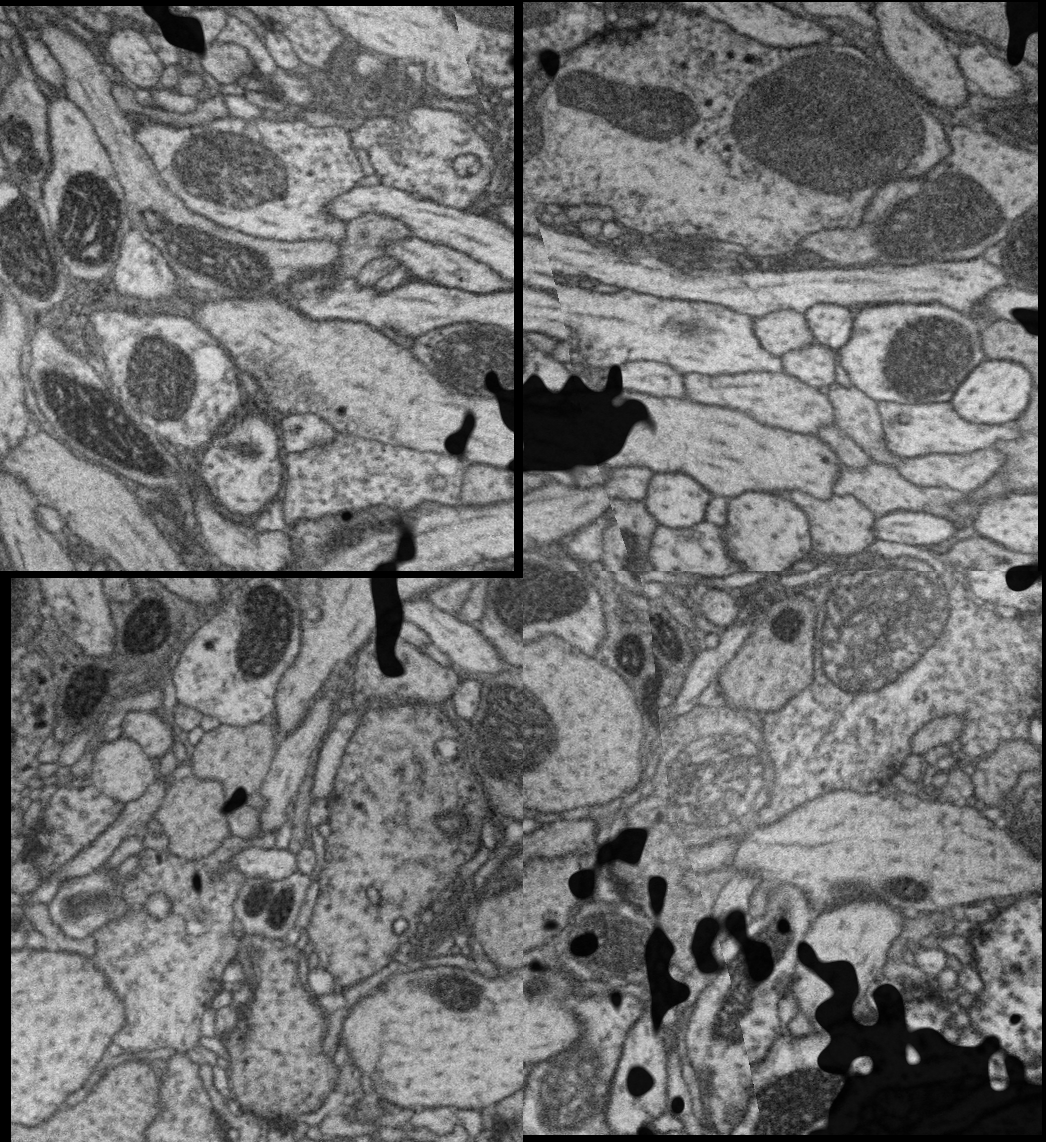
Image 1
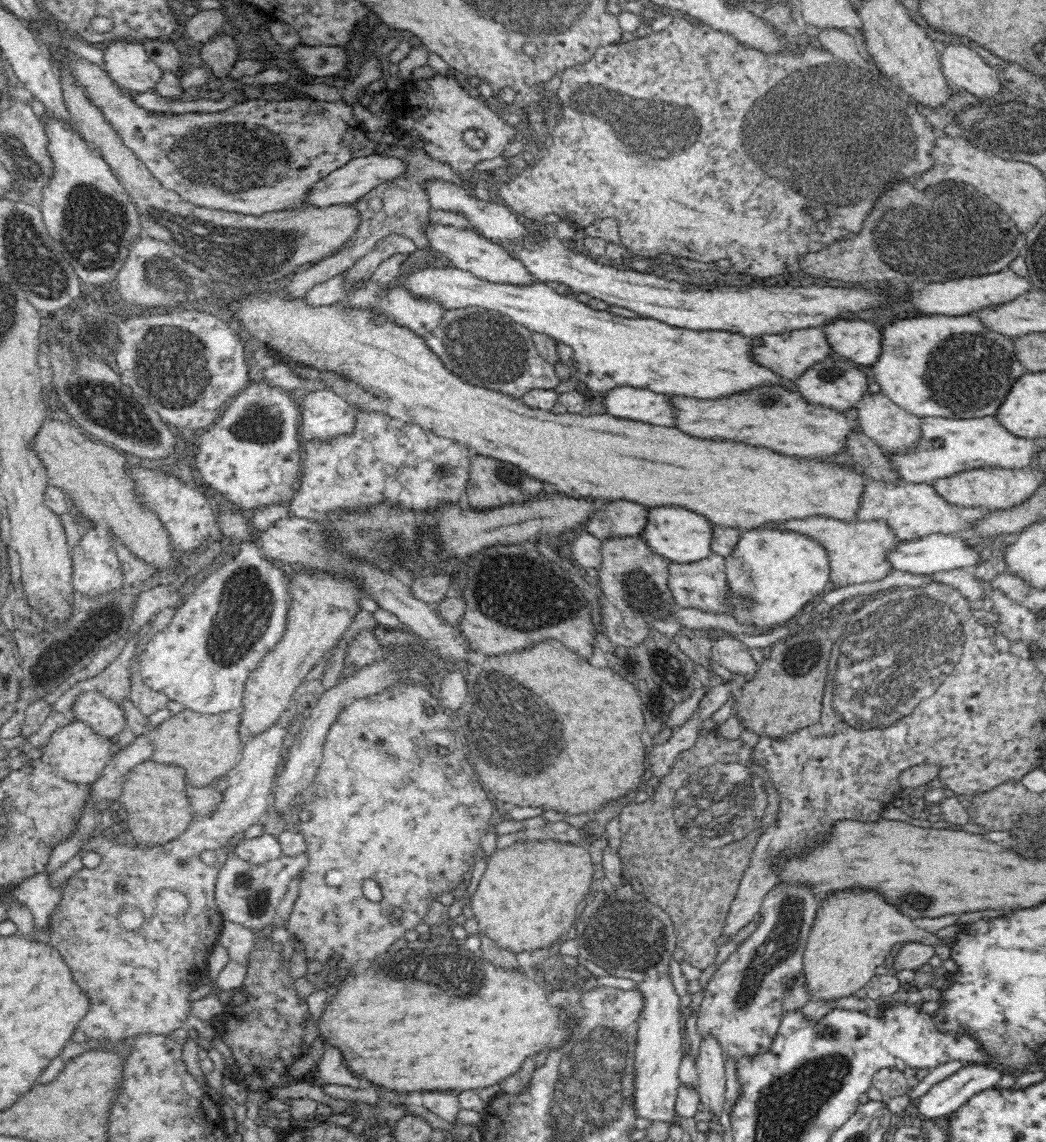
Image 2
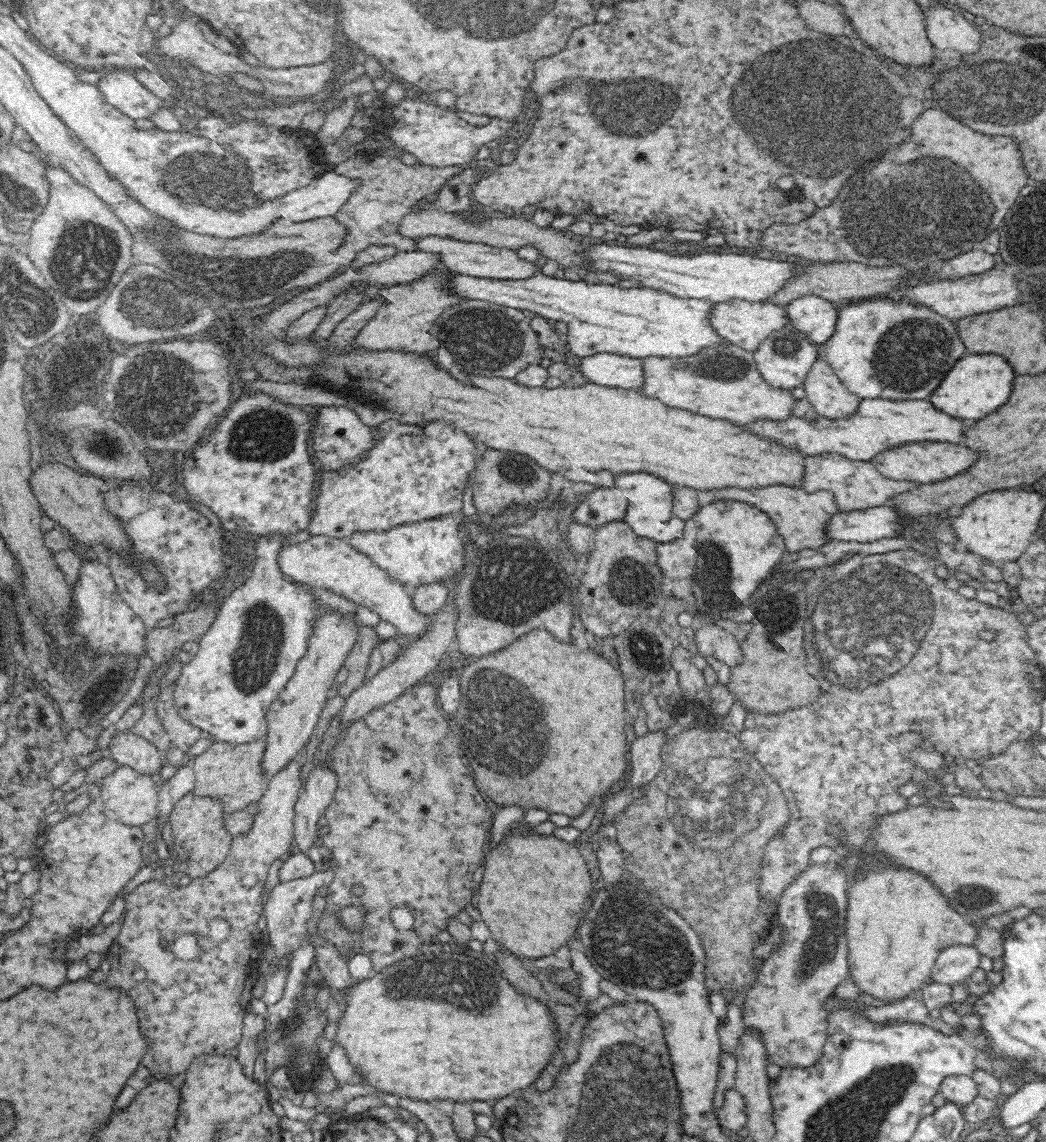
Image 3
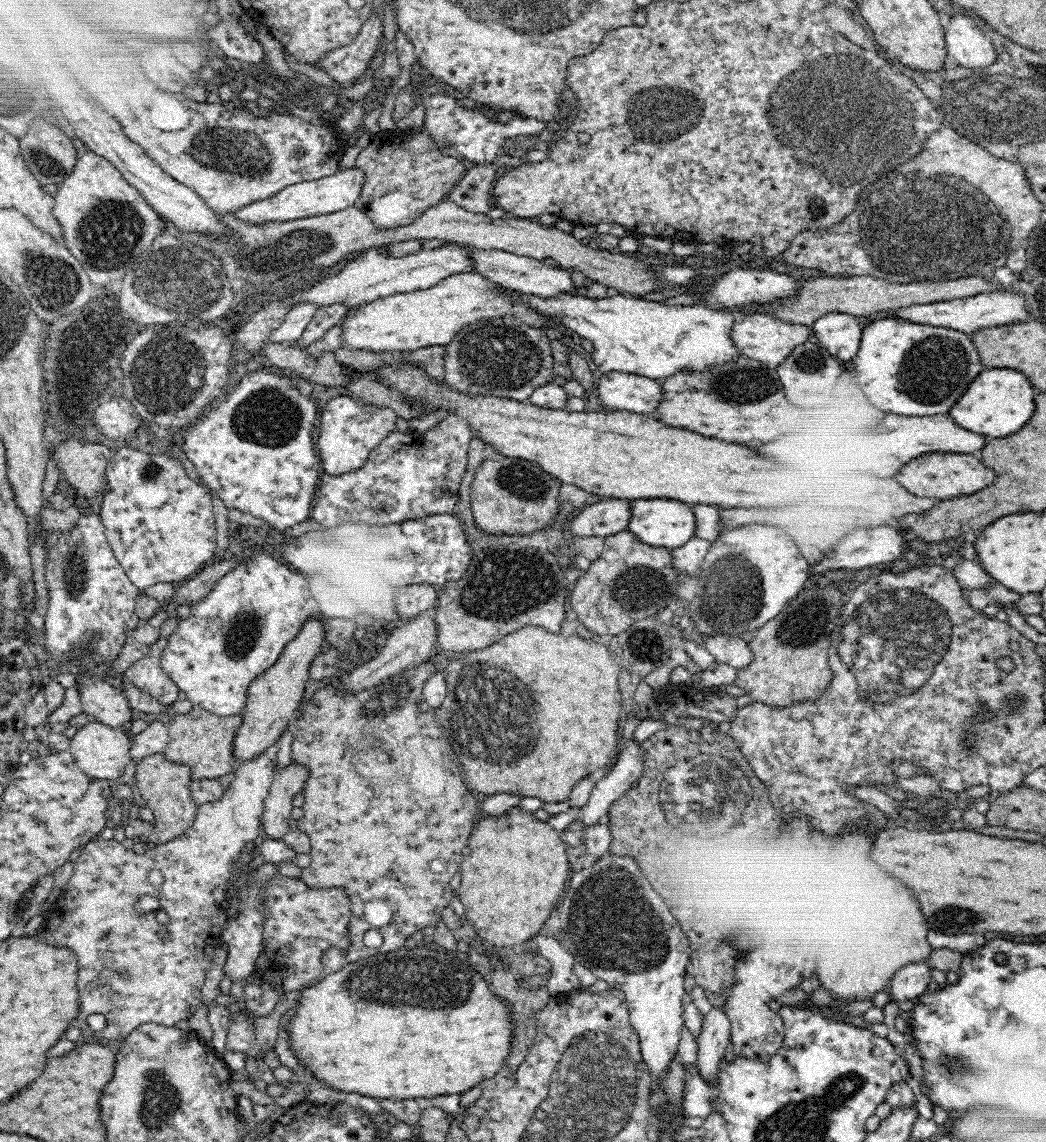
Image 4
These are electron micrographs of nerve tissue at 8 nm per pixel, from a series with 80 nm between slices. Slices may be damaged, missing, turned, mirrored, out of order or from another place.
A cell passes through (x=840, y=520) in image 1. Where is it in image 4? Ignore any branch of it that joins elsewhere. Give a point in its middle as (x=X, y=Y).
(x=815, y=529)

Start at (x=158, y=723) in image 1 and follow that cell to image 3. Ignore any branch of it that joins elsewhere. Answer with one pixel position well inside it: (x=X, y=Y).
(x=127, y=749)

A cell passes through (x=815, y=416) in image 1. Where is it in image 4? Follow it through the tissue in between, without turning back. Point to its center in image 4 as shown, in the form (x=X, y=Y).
(x=741, y=400)

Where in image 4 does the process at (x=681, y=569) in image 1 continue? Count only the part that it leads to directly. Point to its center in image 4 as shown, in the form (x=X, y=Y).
(x=687, y=560)

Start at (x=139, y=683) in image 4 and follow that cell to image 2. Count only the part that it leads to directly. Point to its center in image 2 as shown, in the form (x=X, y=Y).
(x=148, y=701)

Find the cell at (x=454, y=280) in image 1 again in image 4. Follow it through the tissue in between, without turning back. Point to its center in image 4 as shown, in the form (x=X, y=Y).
(x=529, y=276)

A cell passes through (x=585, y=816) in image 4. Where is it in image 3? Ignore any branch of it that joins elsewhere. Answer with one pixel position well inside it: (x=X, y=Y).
(x=645, y=754)

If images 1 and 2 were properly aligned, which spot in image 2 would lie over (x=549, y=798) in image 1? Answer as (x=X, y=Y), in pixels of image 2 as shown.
(x=560, y=801)

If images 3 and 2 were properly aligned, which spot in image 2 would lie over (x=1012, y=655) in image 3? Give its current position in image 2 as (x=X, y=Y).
(x=1026, y=699)

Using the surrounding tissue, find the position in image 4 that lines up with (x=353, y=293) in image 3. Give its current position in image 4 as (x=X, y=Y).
(x=356, y=280)

